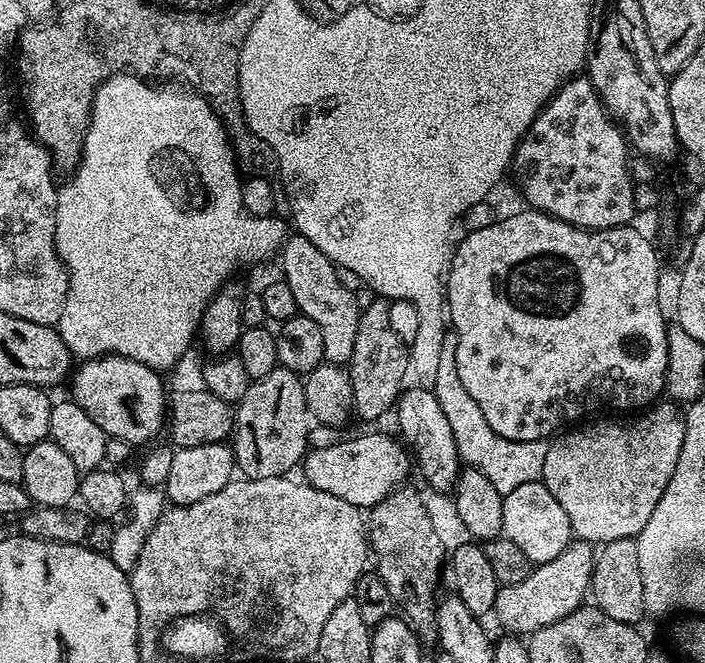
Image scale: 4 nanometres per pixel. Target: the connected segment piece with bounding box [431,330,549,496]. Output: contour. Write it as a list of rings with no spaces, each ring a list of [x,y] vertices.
[[[451,330],[445,331],[438,371],[431,387],[438,398],[438,406],[442,406],[446,419],[450,422],[454,446],[458,446],[461,461],[469,468],[482,470],[482,474],[486,474],[486,478],[490,478],[491,484],[498,489],[498,494],[503,496],[510,494],[510,490],[518,490],[518,486],[523,486],[525,482],[543,481],[549,441],[518,442],[502,438],[502,434],[494,434],[482,410],[478,410],[478,402],[474,402],[474,398],[470,398],[469,392],[466,391],[466,386],[462,386],[462,378],[458,374],[457,354],[458,334]]]

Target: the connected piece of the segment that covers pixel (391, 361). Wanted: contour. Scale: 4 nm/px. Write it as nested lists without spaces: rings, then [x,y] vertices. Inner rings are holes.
[[[375,298],[363,306],[358,318],[358,338],[354,338],[354,354],[350,361],[352,374],[352,406],[357,417],[376,420],[393,411],[405,387],[404,375],[410,372],[409,345],[396,333],[392,325],[393,305],[383,298]]]

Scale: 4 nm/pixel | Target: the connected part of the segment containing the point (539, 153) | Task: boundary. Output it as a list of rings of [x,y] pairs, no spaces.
[[[577,74],[553,94],[521,138],[512,156],[510,176],[516,179],[529,209],[544,212],[576,228],[623,228],[637,215],[634,172],[628,168],[630,145],[619,124],[609,116],[587,75]]]

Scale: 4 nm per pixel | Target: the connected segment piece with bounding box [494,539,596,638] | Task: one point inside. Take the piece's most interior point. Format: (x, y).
(552, 591)

